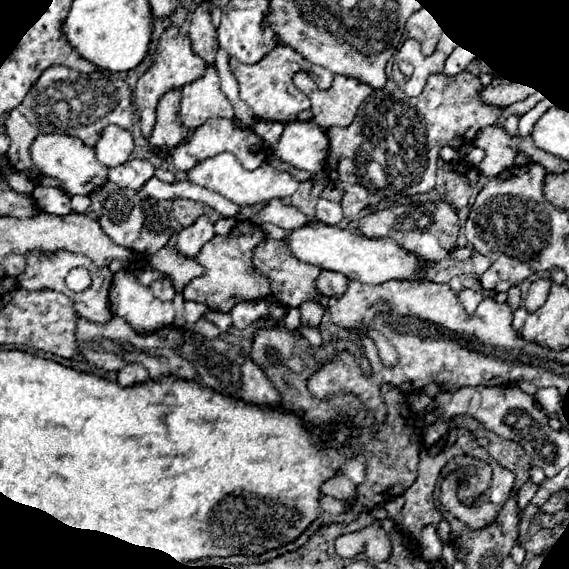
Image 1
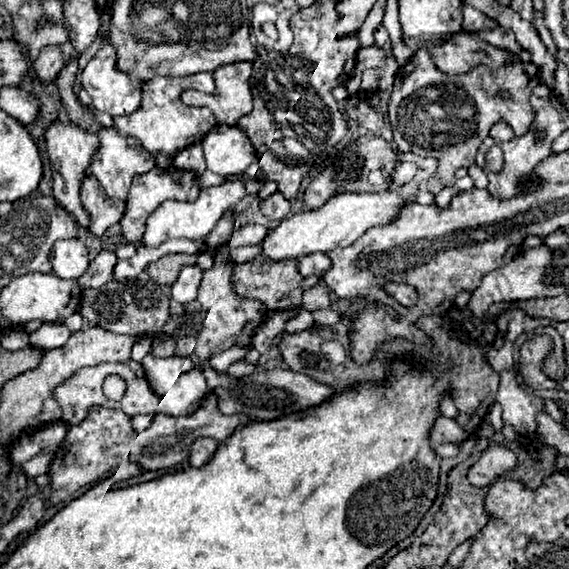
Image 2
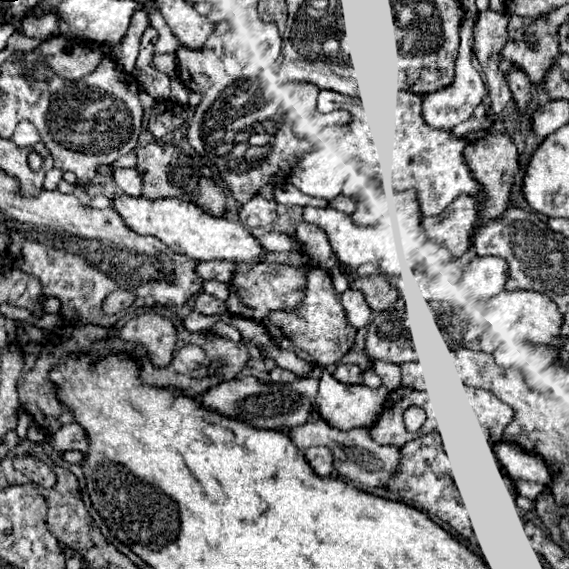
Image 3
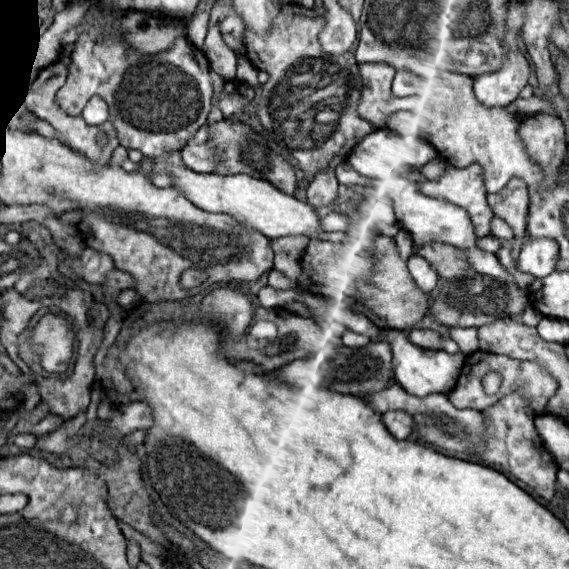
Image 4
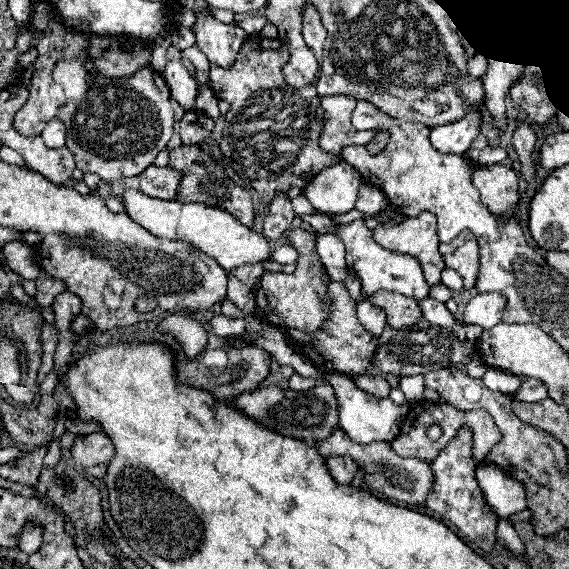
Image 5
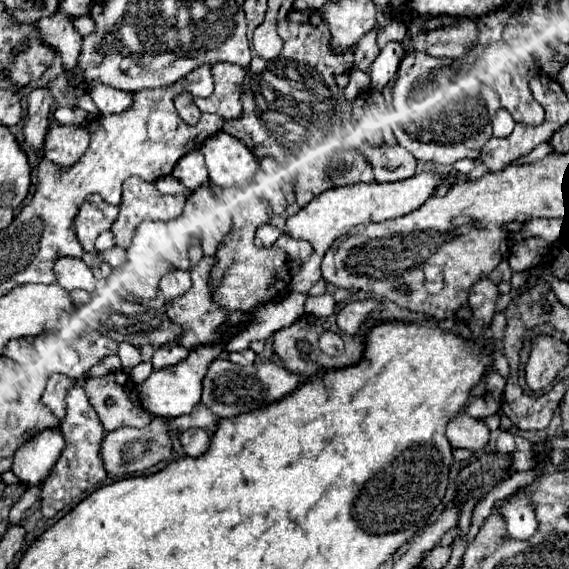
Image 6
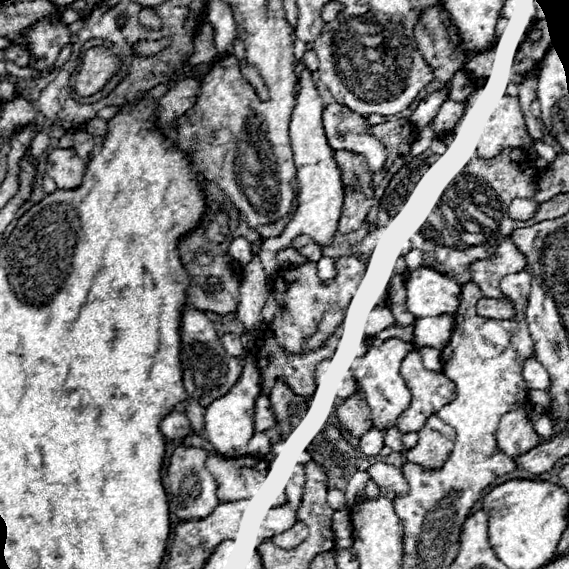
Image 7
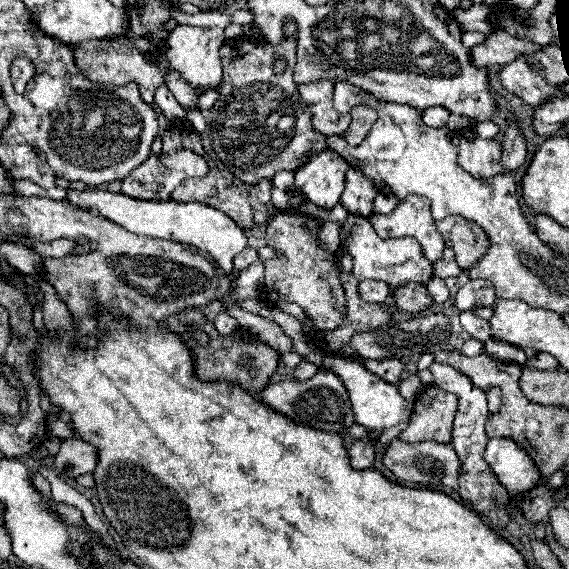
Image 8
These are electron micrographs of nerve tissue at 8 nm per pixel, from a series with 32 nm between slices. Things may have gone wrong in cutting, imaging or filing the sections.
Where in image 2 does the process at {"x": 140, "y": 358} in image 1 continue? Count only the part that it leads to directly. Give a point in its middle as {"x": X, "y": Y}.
{"x": 165, "y": 444}

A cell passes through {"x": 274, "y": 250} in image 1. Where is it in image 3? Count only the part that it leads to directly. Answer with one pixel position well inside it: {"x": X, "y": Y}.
{"x": 265, "y": 289}

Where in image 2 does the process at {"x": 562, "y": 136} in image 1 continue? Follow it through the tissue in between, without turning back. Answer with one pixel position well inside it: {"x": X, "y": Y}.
{"x": 436, "y": 9}

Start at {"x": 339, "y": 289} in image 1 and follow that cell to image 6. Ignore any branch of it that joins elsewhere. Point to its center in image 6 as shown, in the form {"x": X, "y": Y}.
{"x": 295, "y": 249}

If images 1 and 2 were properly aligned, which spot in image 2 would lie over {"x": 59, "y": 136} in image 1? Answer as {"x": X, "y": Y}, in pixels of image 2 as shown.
{"x": 19, "y": 278}

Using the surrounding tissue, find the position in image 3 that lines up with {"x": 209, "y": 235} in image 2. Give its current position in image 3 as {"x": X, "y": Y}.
{"x": 336, "y": 259}

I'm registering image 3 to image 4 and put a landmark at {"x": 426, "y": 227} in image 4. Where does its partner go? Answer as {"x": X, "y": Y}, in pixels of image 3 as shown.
{"x": 362, "y": 259}

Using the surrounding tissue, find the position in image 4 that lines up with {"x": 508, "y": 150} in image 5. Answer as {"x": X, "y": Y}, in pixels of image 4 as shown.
{"x": 554, "y": 98}

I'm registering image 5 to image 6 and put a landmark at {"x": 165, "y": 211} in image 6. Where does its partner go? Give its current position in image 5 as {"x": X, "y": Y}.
{"x": 394, "y": 245}

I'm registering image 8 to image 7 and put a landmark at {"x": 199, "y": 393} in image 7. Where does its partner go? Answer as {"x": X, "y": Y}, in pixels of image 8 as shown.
{"x": 337, "y": 421}

